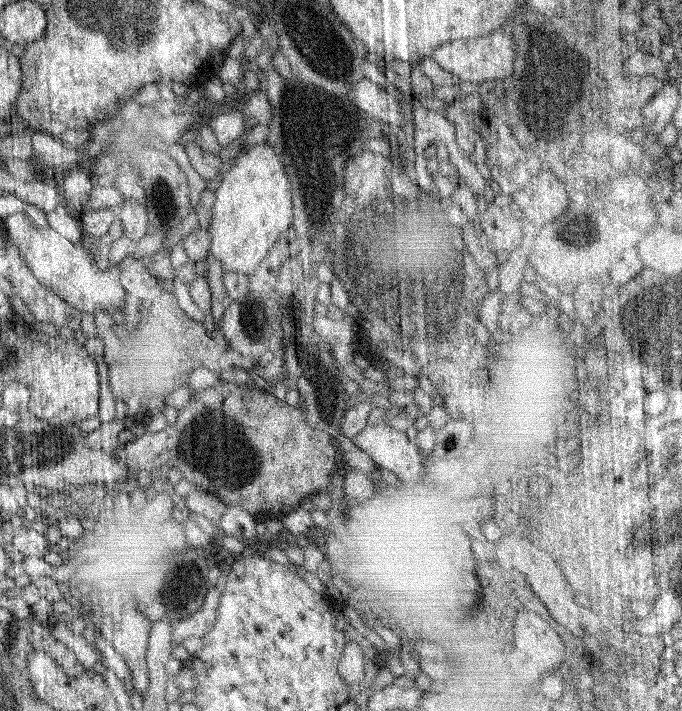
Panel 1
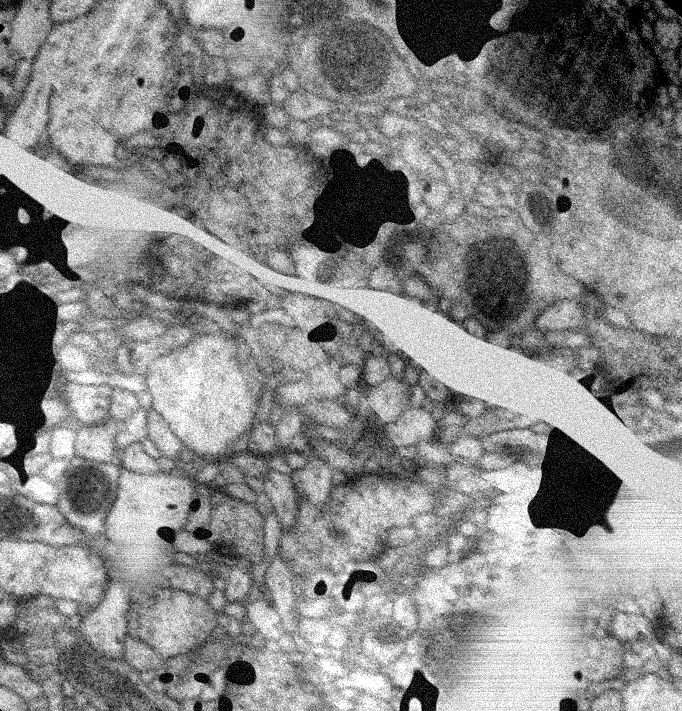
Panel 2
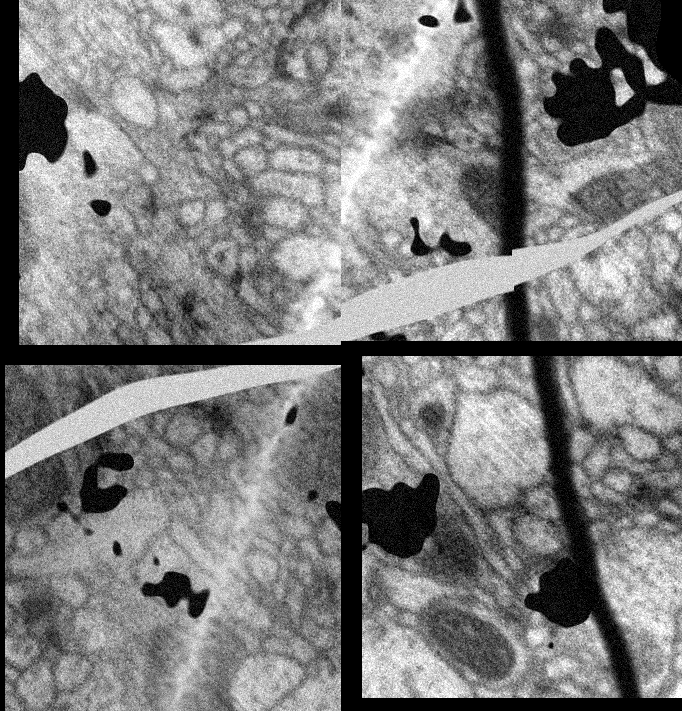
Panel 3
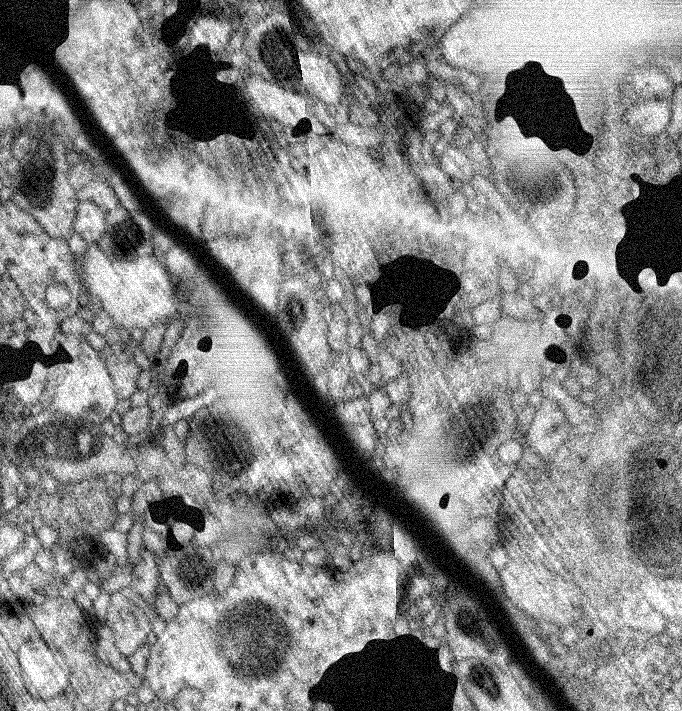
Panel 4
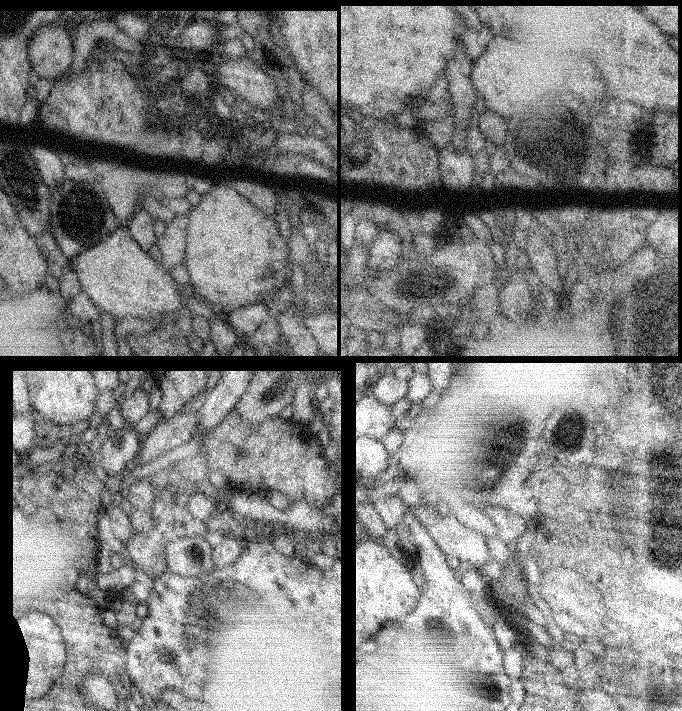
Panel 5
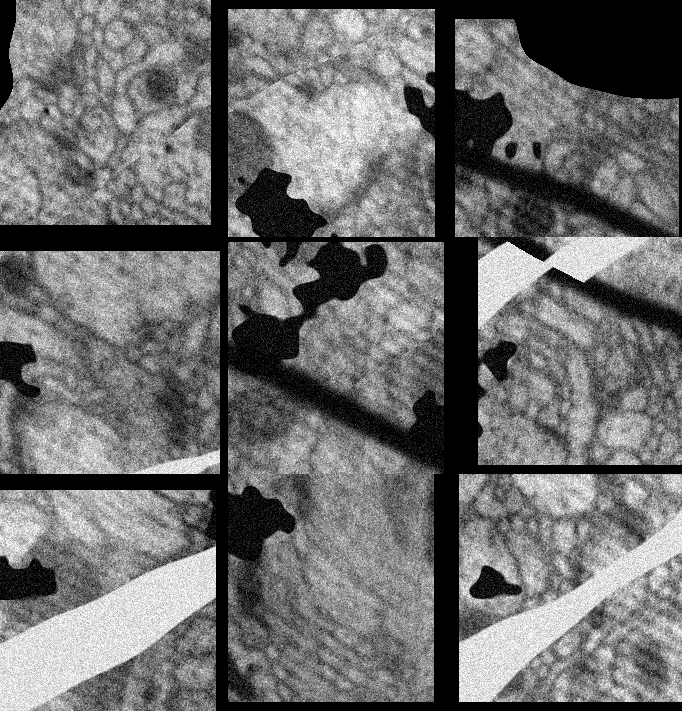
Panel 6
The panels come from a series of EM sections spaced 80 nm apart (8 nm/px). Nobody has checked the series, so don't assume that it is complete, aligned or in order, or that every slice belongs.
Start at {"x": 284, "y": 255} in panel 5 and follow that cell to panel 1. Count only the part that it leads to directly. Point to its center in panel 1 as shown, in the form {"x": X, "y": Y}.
{"x": 252, "y": 208}

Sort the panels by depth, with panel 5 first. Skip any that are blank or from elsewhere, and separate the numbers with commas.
5, 2, 6, 4, 3, 1

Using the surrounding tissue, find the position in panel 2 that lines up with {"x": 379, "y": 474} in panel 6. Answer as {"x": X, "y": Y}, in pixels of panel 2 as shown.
{"x": 615, "y": 221}

